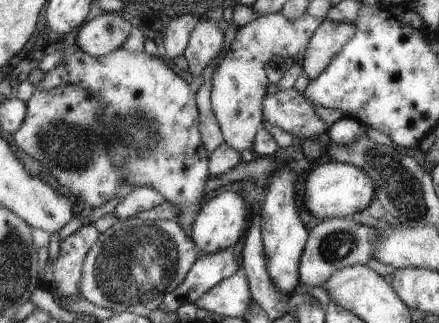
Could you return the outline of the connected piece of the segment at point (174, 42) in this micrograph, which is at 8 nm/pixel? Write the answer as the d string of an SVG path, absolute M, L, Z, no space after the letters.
M180 13L167 23L163 34L166 36L164 40L164 48L169 54L169 59L179 56L186 47L189 33L199 22L199 17L191 13Z

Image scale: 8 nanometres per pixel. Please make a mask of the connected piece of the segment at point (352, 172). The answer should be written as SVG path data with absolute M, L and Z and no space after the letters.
M328 159L328 162L315 163L307 173L301 204L315 221L331 217L349 217L354 212L363 211L374 194L373 179L362 169L349 163Z

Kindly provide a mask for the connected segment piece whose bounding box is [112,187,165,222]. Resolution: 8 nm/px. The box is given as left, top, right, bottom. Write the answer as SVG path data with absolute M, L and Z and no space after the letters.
M135 187L122 198L113 209L112 213L120 222L132 219L135 214L142 215L146 210L156 207L164 200L156 190L147 187Z

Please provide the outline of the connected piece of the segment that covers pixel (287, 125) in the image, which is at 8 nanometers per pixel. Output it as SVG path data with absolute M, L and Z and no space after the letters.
M291 87L267 95L262 111L267 124L291 133L299 141L304 141L326 133L329 129L328 124L323 122L313 109L314 106L305 96Z

